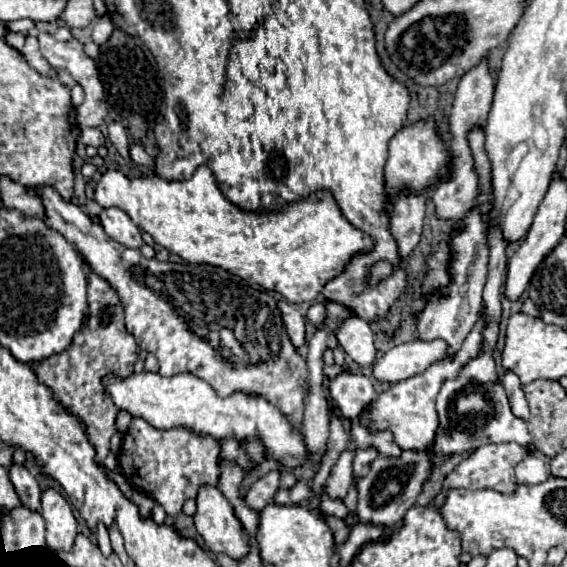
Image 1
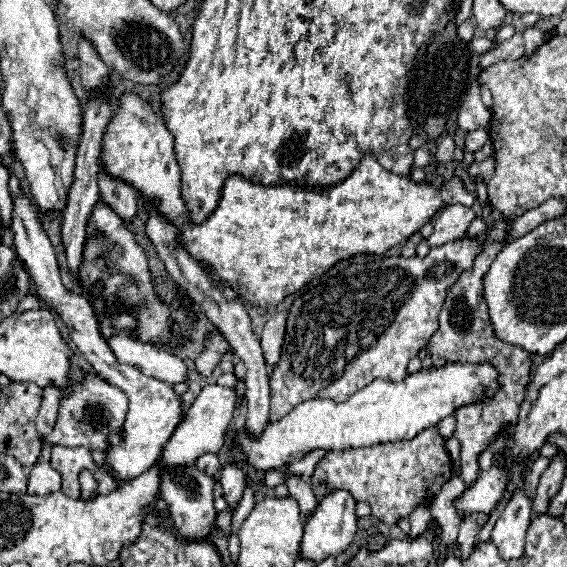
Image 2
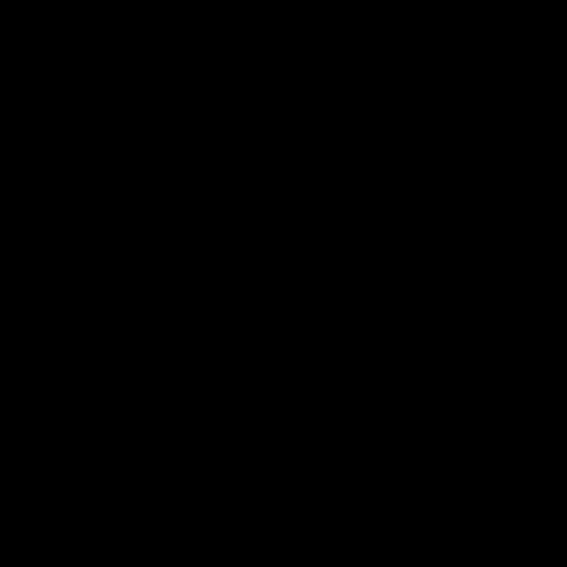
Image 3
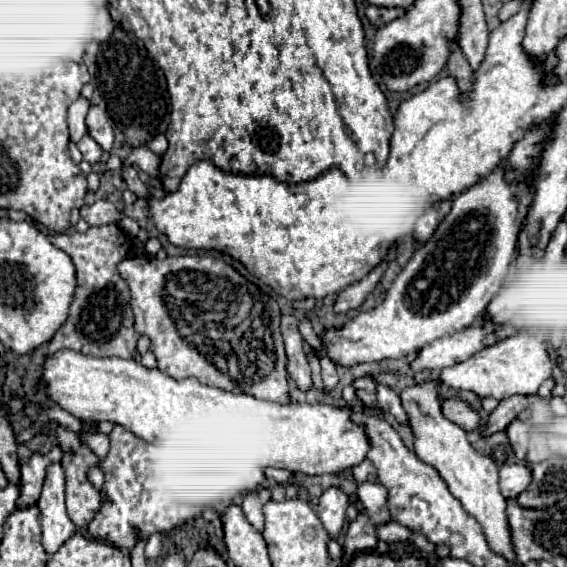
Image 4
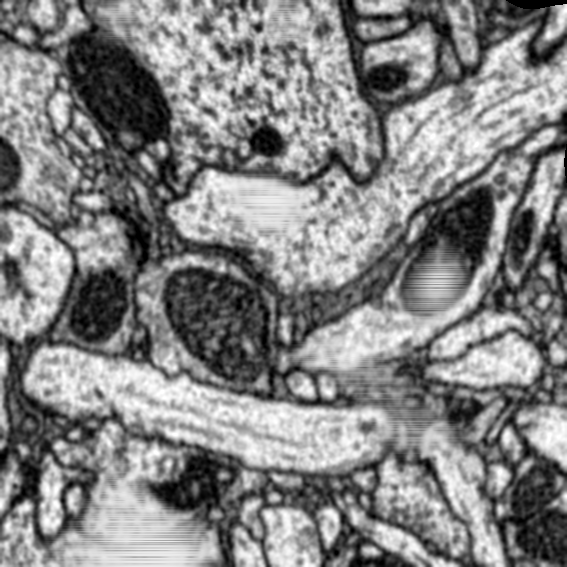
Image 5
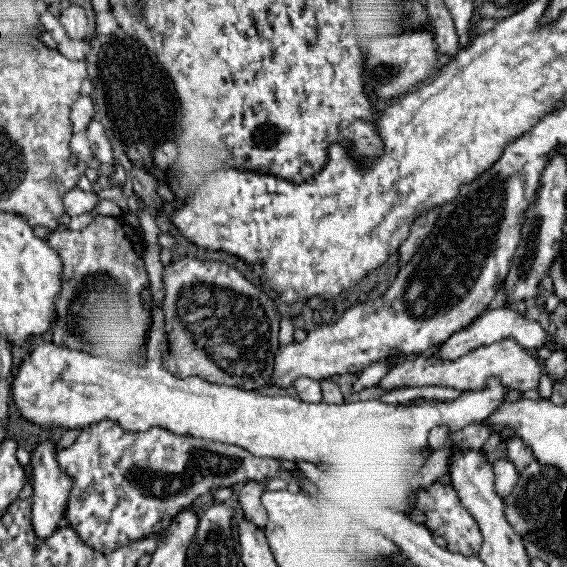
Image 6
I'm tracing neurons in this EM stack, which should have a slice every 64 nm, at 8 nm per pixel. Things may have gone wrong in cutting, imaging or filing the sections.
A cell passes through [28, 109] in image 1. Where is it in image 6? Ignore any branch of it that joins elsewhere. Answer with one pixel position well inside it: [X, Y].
[12, 151]

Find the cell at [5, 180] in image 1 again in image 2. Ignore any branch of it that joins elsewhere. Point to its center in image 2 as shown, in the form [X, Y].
[462, 337]

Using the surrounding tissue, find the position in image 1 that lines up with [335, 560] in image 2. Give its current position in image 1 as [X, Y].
[218, 563]

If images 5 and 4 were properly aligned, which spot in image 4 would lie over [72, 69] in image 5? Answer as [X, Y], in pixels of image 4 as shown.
[96, 74]

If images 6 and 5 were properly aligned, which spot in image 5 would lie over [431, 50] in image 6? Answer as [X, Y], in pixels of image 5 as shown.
[428, 61]

